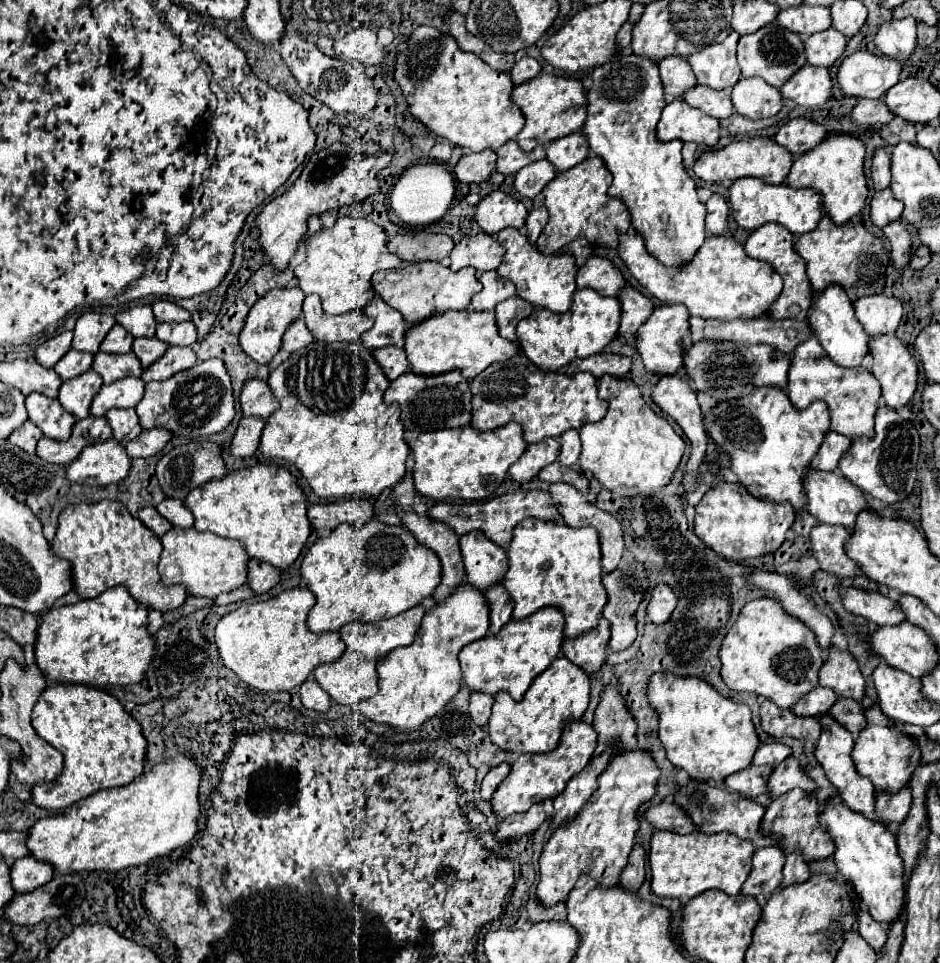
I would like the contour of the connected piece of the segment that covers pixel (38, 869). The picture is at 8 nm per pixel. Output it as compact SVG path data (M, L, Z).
M25 856L15 860L11 866L11 882L17 894L31 892L43 884L47 884L53 878L53 866L49 862L39 862L33 856Z

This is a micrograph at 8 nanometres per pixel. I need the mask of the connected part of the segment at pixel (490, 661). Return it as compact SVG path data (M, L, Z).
M501 584L485 590L483 594L487 596L491 610L491 634L487 634L479 642L471 642L459 652L463 678L471 692L485 692L493 696L505 690L515 702L519 702L531 682L557 658L563 642L563 614L555 608L541 608L541 612L531 614L531 618L527 616L523 620L511 620L513 600Z

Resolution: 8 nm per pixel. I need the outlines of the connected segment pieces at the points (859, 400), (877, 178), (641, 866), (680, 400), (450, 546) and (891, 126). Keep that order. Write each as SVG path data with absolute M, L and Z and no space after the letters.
M815 338L801 342L795 348L795 356L791 358L787 396L797 410L807 408L815 400L823 400L831 412L831 430L837 434L851 436L851 440L861 436L871 438L875 434L873 416L881 398L879 382L867 368L839 368L833 360L829 360L827 352L823 352L823 346Z
M887 148L875 150L875 156L871 160L871 178L875 184L875 190L883 190L891 182L891 152Z
M637 842L629 854L629 864L621 872L619 884L627 890L637 892L643 880L645 880L645 848L641 842Z
M665 374L659 378L657 386L653 388L653 394L651 394L653 402L661 408L663 414L671 416L685 432L685 436L691 440L691 456L689 456L689 462L687 462L687 468L685 468L685 488L691 490L693 484L695 484L695 478L697 478L697 470L699 466L703 464L703 458L705 458L705 446L707 446L707 434L703 430L703 418L701 418L701 410L699 410L699 402L697 402L697 394L695 390L689 386L689 382L685 382L681 376L677 374Z
M401 512L401 524L427 548L431 548L441 562L441 582L433 592L433 600L443 600L459 584L465 582L465 568L459 550L459 538L455 532L439 522L431 520L427 514L419 516L417 512Z
M893 118L889 124L885 124L881 128L881 138L889 144L889 146L897 146L899 142L911 142L915 144L915 126L911 122L905 122L903 118Z

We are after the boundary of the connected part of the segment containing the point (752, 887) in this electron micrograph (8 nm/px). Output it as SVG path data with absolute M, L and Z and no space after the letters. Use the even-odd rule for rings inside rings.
M767 846L755 852L753 856L753 872L743 884L745 896L769 896L773 894L783 880L783 864L785 852L779 846Z

